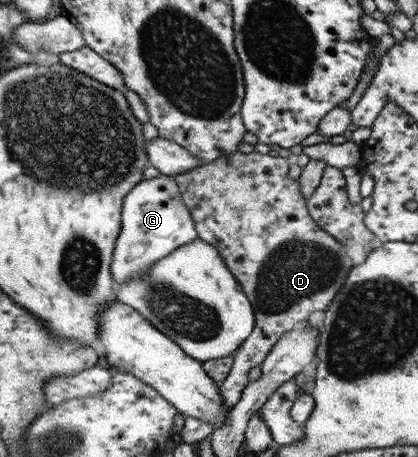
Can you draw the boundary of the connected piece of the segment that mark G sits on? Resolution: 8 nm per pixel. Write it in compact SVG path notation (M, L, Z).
M162 174L150 179L142 179L128 190L121 204L120 230L114 242L109 266L113 286L126 279L146 275L152 263L196 237L190 211L182 203L177 182L170 175Z

